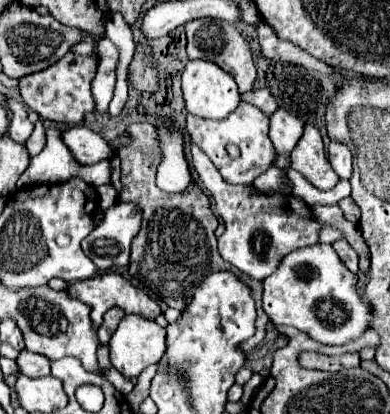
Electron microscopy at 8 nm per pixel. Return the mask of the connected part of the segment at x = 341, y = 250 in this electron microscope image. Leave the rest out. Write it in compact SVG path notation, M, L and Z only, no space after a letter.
M337 241L337 243L333 243L333 249L337 251L339 259L345 263L345 267L347 267L351 273L357 273L357 271L359 271L357 251L355 251L347 241Z

